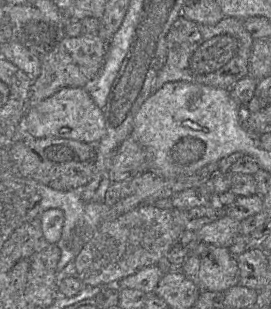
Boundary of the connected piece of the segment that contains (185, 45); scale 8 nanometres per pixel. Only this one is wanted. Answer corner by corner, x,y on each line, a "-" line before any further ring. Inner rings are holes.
179,17
166,37
167,60
152,85
152,93
169,82
191,82
221,89
231,89
240,79
249,75
249,61
254,39
238,18
225,17
215,25
203,25
185,17

